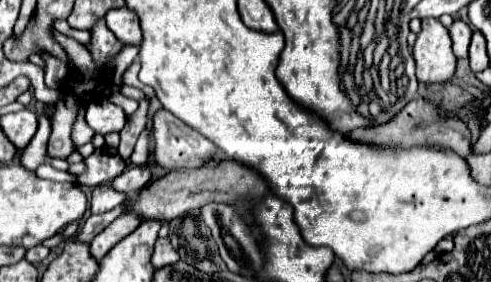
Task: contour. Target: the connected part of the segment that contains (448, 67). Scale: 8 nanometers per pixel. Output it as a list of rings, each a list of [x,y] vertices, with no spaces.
[[[424,18],[422,30],[416,38],[416,46],[412,54],[416,52],[416,78],[422,84],[444,84],[456,76],[456,56],[452,52],[448,30],[436,20],[436,18]]]

